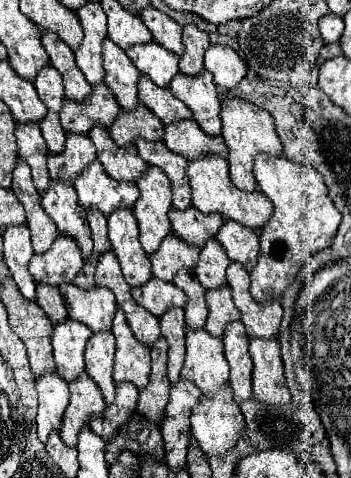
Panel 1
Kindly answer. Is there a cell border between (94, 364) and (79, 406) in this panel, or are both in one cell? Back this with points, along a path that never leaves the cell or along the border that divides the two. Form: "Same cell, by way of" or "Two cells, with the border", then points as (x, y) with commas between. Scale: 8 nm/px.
Two cells, with the border (84, 373), (87, 373), (89, 378), (97, 384), (106, 405)

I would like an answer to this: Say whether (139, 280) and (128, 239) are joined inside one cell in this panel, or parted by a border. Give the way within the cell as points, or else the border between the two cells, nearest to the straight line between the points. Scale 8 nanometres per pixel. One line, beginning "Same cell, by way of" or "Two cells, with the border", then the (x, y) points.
Same cell, by way of (139, 261)

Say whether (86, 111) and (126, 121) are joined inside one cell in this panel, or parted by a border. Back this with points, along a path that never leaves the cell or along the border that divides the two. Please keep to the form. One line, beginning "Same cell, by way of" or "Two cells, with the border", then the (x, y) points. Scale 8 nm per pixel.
Two cells, with the border (109, 131), (111, 129), (111, 126), (113, 125), (113, 122), (115, 122), (117, 116), (119, 115), (119, 112), (122, 109)

